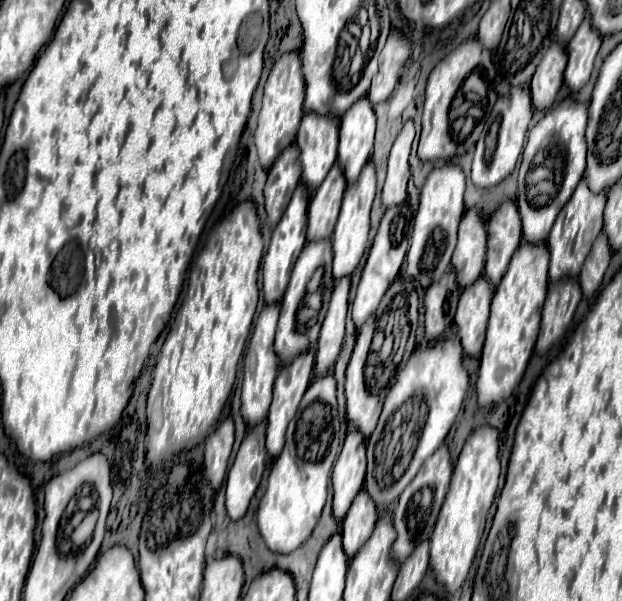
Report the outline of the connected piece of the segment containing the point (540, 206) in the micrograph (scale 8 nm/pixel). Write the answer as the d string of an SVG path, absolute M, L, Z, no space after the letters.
M563 100L557 108L549 108L545 116L529 132L521 168L517 176L517 208L523 222L523 238L527 242L543 242L559 210L567 204L573 188L585 172L585 130L589 122L589 106L585 102Z

